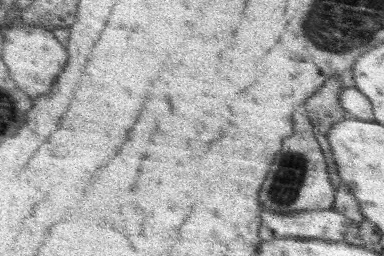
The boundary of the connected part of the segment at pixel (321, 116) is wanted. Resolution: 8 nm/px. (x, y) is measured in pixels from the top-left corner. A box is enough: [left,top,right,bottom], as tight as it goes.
[307,77,351,136]

